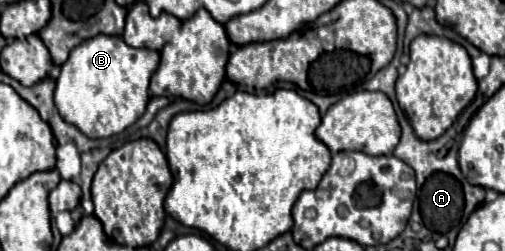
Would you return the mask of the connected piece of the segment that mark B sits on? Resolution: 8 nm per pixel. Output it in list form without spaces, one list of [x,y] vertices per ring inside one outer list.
[[[98,35],[94,39],[88,39],[80,43],[76,49],[72,49],[68,61],[60,67],[60,77],[56,79],[56,91],[54,91],[54,105],[64,117],[64,121],[76,125],[86,137],[92,139],[106,139],[116,133],[122,133],[126,127],[136,123],[150,99],[150,77],[156,71],[156,65],[160,63],[160,53],[150,49],[134,49],[124,43],[122,37],[110,37],[110,35]]]

